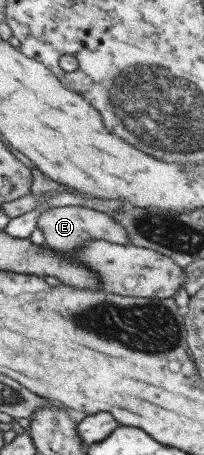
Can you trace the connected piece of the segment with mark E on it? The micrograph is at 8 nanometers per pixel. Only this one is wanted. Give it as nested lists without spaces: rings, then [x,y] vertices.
[[[66,205],[64,207],[46,209],[46,211],[42,211],[38,215],[35,227],[42,233],[43,244],[48,248],[56,249],[56,251],[78,251],[86,241],[92,241],[92,239],[100,239],[122,245],[129,243],[126,230],[116,223],[116,220],[112,220],[112,217],[104,212],[87,207]]]

